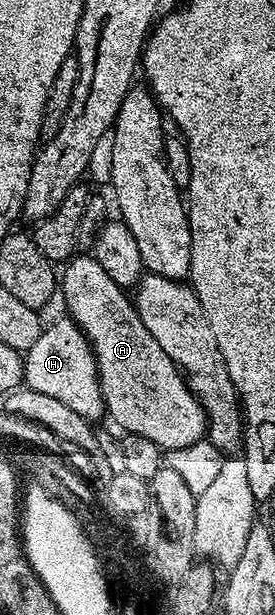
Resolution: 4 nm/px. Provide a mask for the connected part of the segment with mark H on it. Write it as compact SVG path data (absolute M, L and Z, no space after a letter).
M70 317L52 321L43 329L41 336L37 336L37 344L25 352L23 376L30 389L45 392L45 396L54 396L87 421L97 422L106 413L107 407L99 387L95 352L91 349L86 334Z

